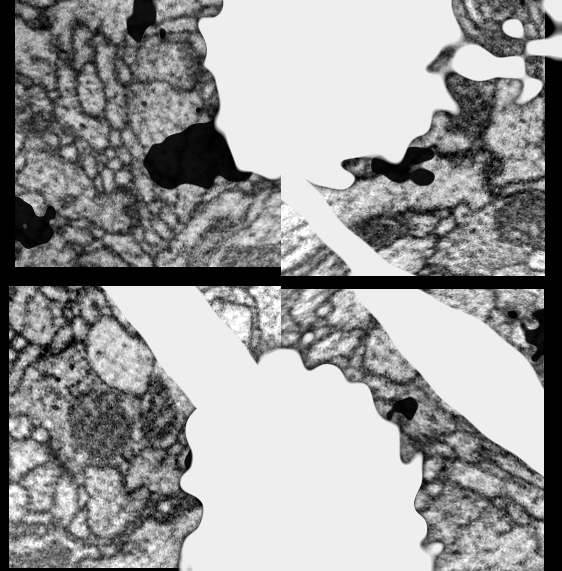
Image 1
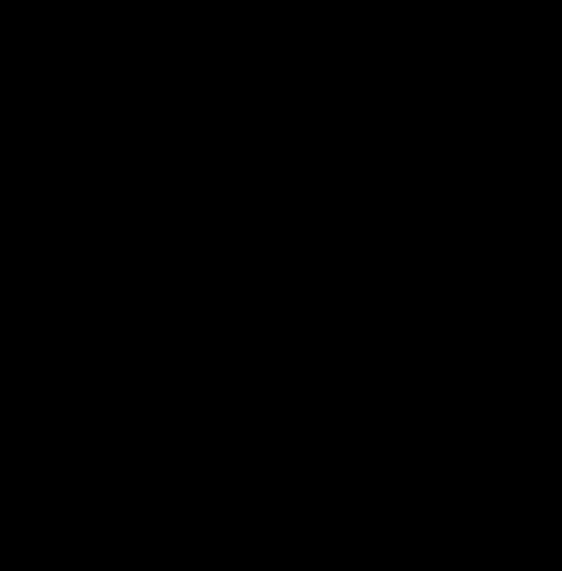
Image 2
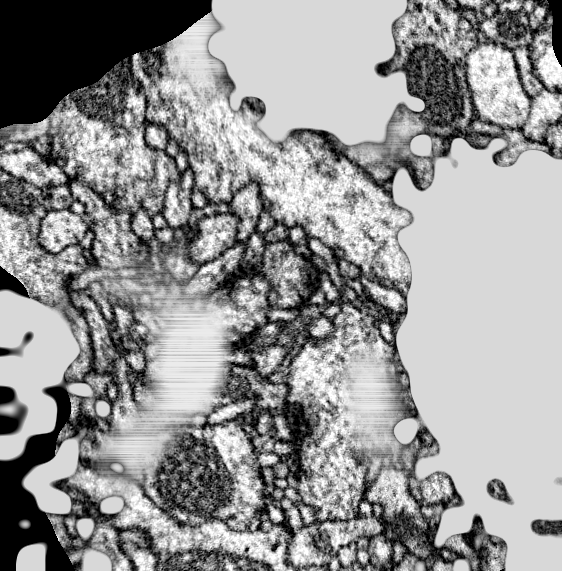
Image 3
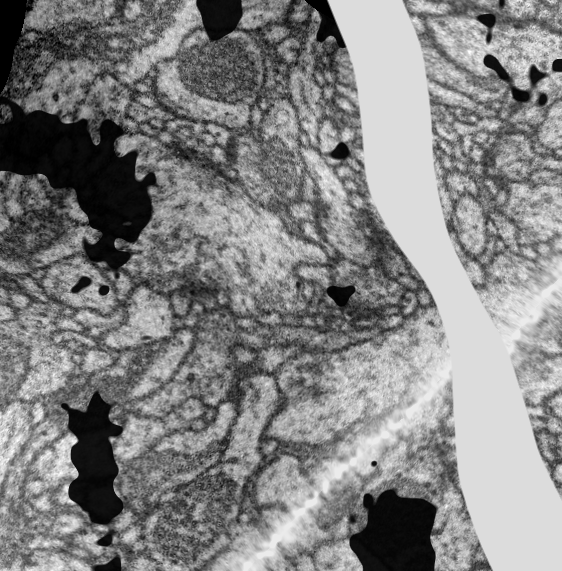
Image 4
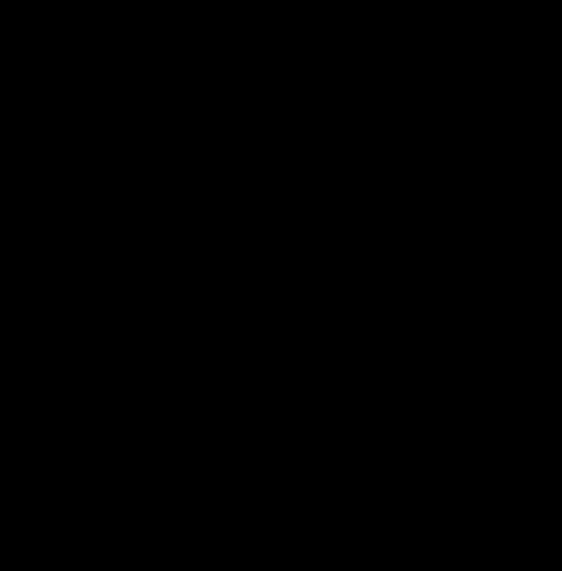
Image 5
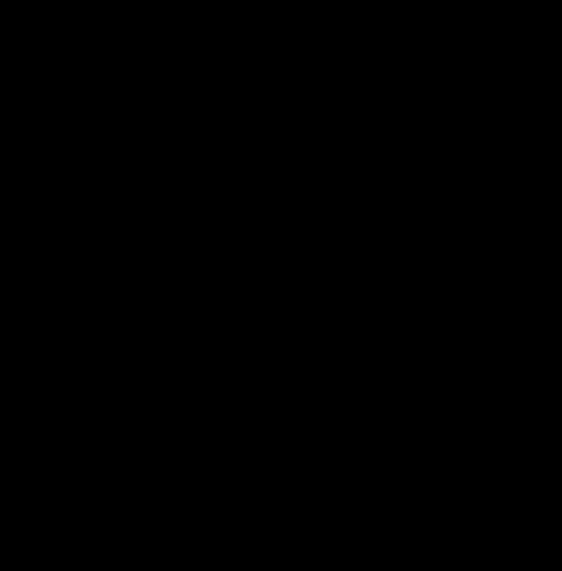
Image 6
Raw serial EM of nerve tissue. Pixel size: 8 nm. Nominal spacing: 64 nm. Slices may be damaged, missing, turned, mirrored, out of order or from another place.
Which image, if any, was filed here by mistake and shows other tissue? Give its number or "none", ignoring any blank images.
none

